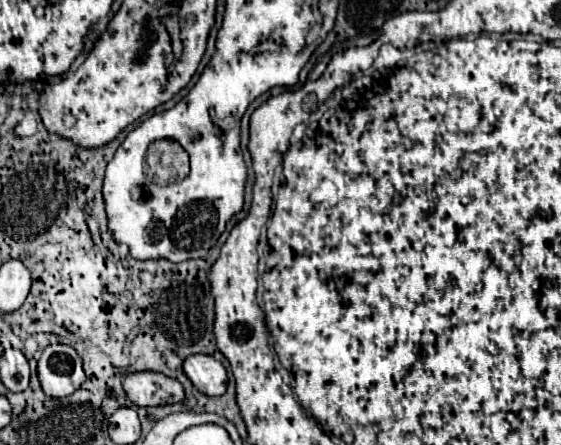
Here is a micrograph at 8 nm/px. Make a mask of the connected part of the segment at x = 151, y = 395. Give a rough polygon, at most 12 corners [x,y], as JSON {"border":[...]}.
{"border":[[132,372],[124,390],[136,406],[184,400],[182,384],[160,372]]}

